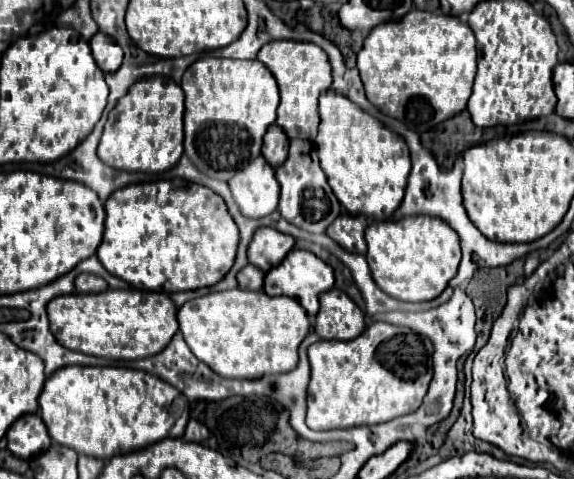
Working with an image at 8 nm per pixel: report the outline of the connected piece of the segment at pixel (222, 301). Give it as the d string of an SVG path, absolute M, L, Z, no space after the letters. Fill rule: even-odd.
M241 288L193 298L179 308L177 320L191 352L223 378L259 378L263 374L281 374L293 370L299 362L297 348L311 328L309 316L307 312L303 312L303 306L297 300L291 300L287 296L267 296L265 292Z

